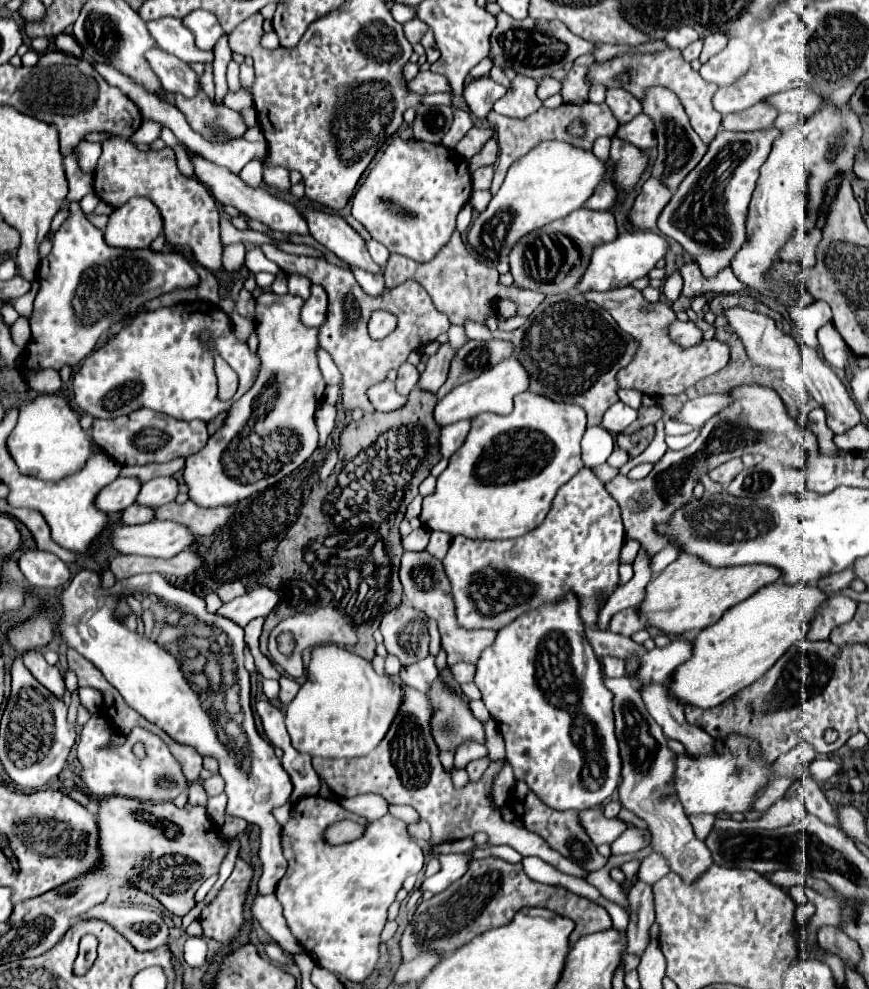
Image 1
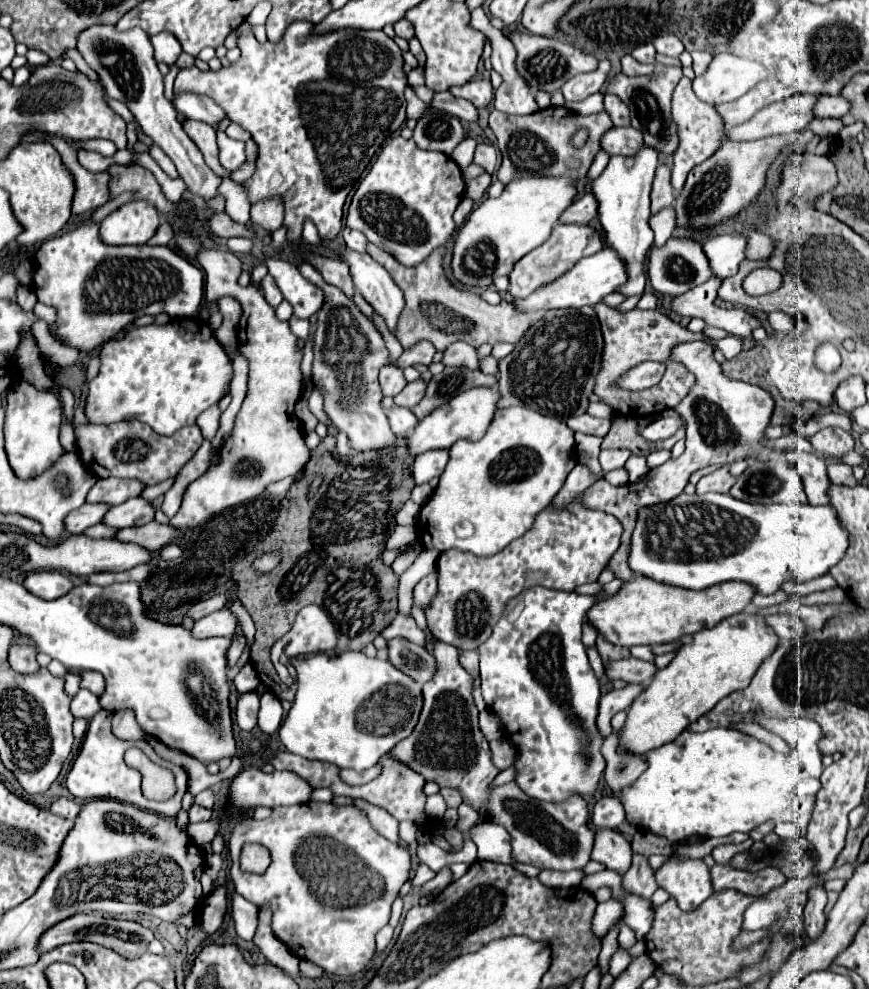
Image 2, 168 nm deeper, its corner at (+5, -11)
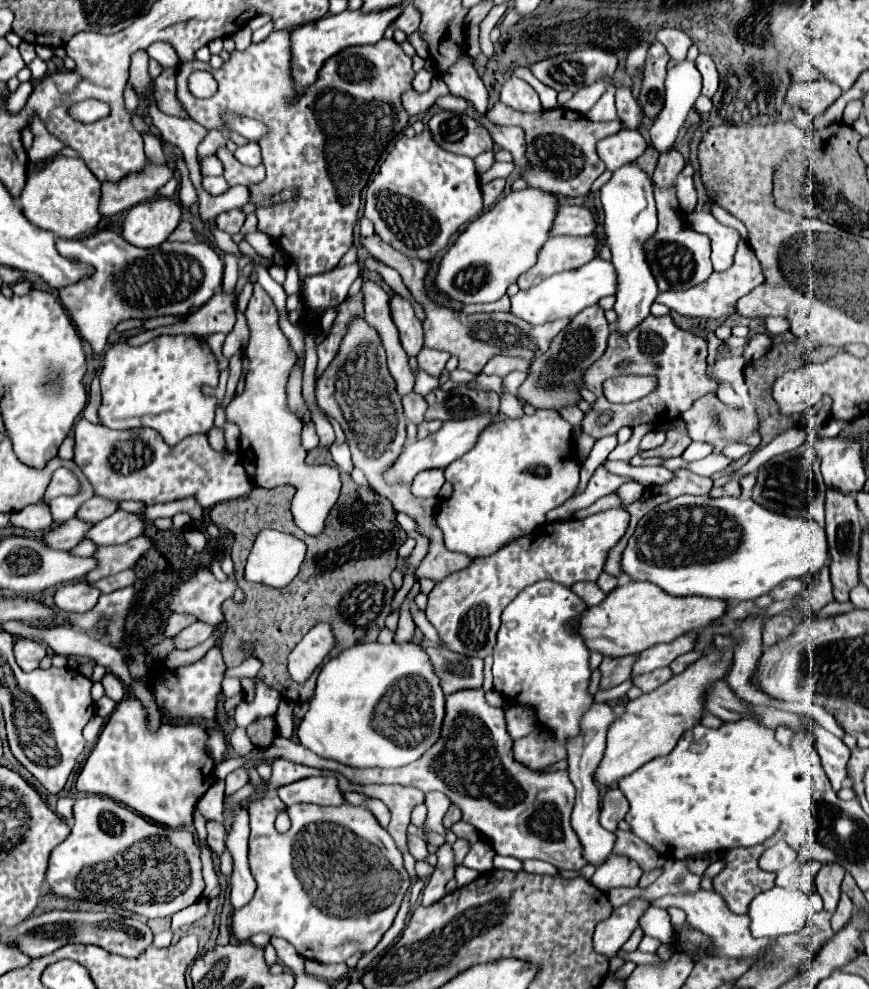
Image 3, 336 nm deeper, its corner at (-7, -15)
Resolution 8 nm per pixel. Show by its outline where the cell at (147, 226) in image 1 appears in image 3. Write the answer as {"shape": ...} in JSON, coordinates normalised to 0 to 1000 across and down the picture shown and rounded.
{"shape":[[[173,200],[170,204],[161,204],[145,216],[140,241],[152,249],[177,251],[205,229],[207,216],[207,206],[196,200]]]}

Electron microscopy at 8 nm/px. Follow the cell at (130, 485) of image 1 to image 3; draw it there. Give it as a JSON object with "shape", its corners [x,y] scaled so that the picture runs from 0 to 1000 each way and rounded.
{"shape":[[[83,524],[83,526],[69,530],[67,534],[58,536],[58,538],[51,542],[51,546],[53,546],[60,554],[81,556],[81,554],[90,552],[90,550],[99,544],[99,540],[101,540],[101,536],[104,536],[106,532],[108,532],[106,528],[99,528],[99,526],[92,526],[92,524]]]}

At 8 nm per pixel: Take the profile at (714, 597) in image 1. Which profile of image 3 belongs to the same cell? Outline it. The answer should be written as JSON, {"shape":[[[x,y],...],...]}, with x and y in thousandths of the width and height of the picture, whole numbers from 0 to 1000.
{"shape":[[[725,588],[704,597],[688,613],[677,615],[667,627],[667,639],[674,645],[674,653],[695,663],[723,663],[741,659],[743,655],[773,649],[792,639],[803,639],[810,633],[829,627],[838,619],[835,607],[817,607],[808,603],[771,603],[755,590]]]}

